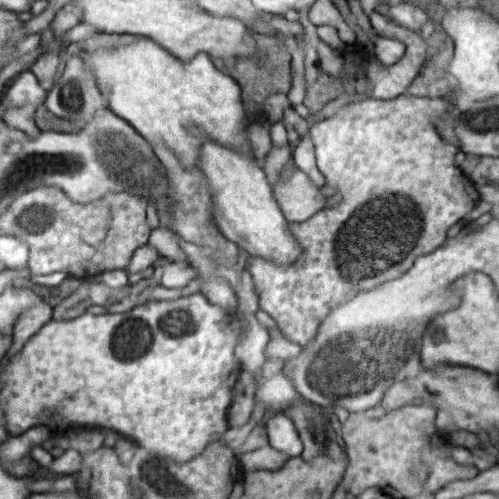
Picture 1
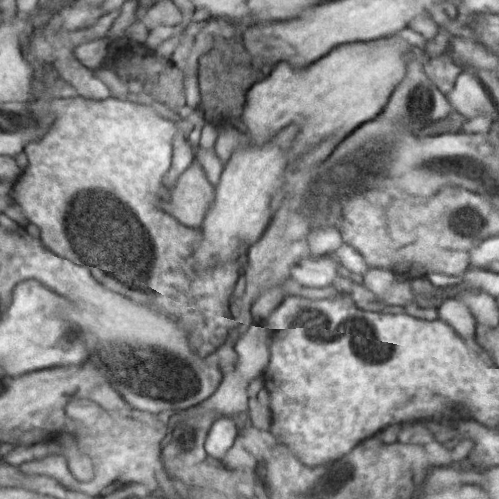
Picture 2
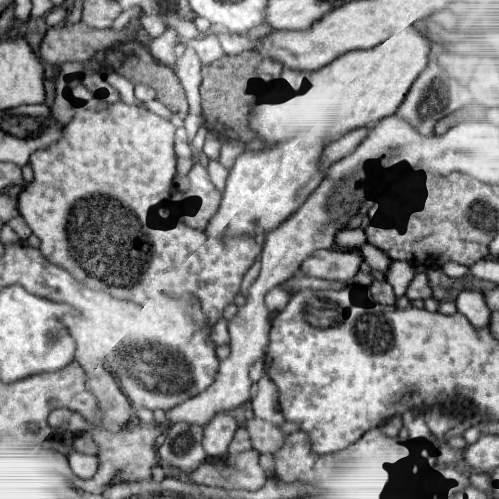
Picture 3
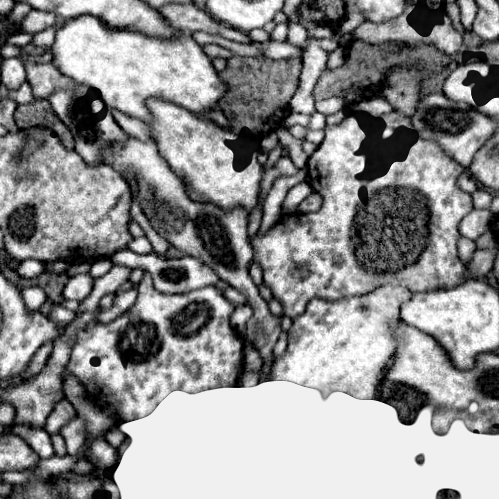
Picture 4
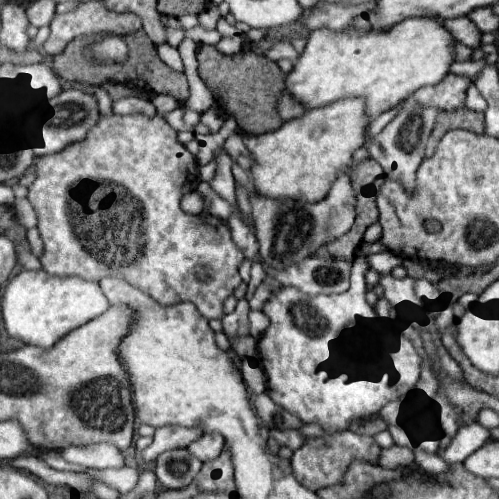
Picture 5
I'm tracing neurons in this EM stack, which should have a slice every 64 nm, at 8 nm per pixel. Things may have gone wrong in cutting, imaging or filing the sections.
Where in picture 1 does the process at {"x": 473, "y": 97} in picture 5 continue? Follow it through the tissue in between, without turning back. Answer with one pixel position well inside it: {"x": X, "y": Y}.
{"x": 76, "y": 96}

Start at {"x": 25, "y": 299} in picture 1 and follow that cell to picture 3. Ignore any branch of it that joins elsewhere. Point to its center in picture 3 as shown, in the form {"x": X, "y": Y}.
{"x": 497, "y": 300}

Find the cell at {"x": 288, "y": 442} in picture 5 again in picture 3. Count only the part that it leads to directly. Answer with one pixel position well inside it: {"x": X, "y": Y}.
{"x": 266, "y": 438}

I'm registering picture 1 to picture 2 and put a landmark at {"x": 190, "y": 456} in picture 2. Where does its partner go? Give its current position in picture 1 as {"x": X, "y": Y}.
{"x": 317, "y": 460}

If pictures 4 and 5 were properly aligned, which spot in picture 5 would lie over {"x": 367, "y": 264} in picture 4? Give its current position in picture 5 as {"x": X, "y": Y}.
{"x": 134, "y": 261}

